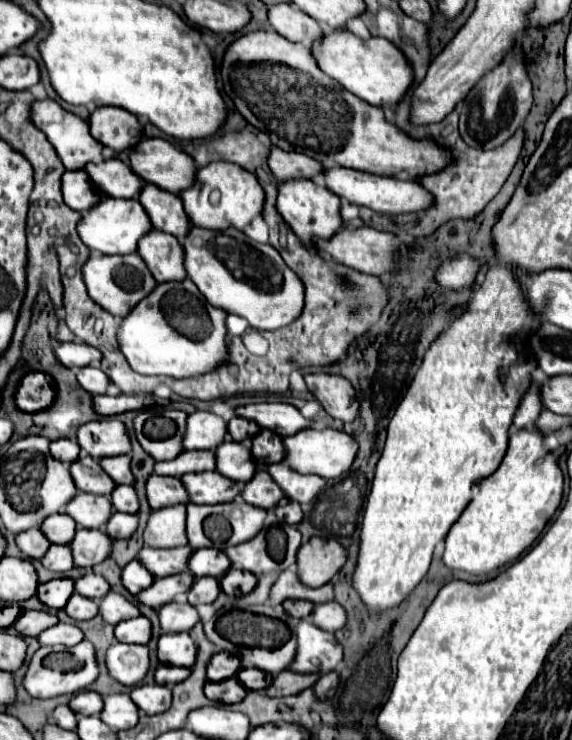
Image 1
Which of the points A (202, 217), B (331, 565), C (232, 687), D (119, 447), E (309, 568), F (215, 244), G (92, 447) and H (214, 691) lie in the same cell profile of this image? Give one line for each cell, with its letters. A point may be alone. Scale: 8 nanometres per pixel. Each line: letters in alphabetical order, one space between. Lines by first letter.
A
B E
C H
D G
F

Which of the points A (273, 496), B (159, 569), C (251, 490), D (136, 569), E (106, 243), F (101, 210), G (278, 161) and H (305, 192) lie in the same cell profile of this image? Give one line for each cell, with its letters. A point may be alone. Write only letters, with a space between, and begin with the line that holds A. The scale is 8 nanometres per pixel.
A C
B
D
E F
G
H

